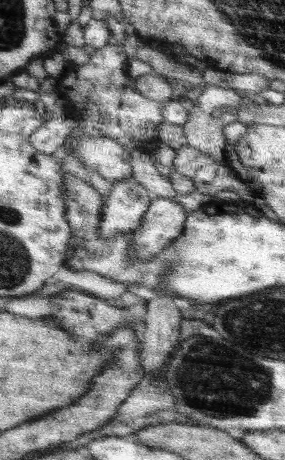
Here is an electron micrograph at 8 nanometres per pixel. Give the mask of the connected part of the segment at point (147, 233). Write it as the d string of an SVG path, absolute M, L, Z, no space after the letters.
M169 197L156 198L150 203L146 215L135 230L137 243L131 251L135 260L151 260L173 239L182 235L186 225L187 211L183 204Z

